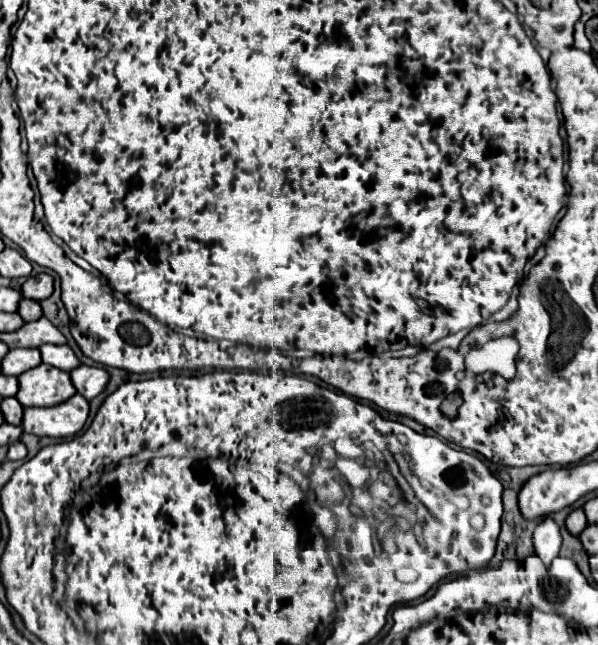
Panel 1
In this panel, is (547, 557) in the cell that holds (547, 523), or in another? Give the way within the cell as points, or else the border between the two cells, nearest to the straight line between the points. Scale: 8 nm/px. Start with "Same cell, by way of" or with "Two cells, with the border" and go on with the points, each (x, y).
Same cell, by way of (551, 540)

